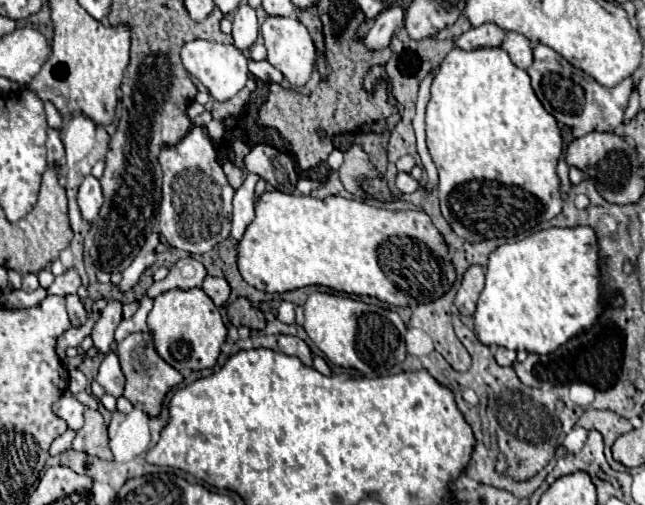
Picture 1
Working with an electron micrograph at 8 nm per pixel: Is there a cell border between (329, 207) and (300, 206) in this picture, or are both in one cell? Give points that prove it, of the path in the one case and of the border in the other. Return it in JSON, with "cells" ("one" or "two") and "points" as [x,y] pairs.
{"cells":"one","points":[[305,217]]}

